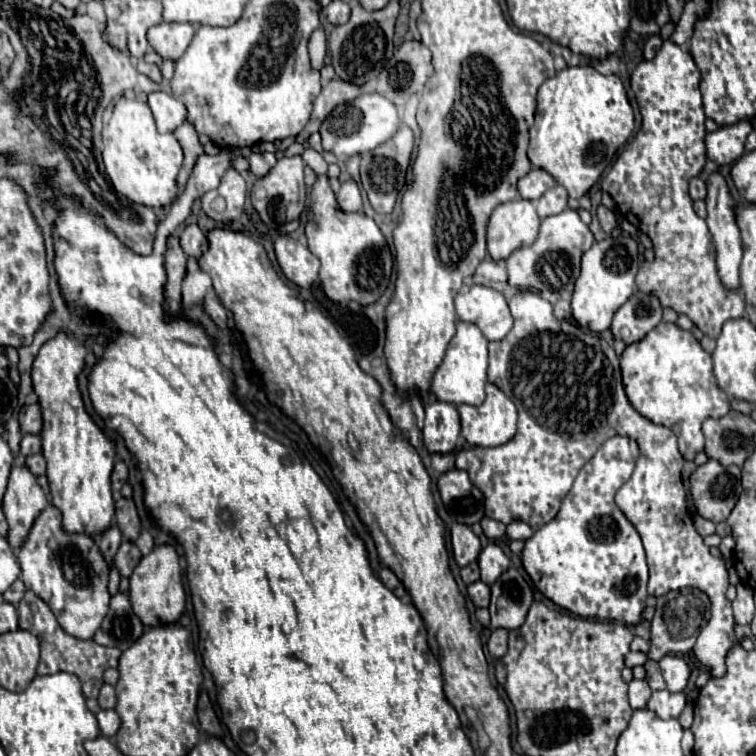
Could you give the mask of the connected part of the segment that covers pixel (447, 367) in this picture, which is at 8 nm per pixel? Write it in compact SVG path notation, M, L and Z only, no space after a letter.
M457 322L457 334L449 342L445 358L437 372L433 374L431 392L437 400L459 404L481 406L485 400L485 384L487 384L487 340L483 338L481 330L469 322Z

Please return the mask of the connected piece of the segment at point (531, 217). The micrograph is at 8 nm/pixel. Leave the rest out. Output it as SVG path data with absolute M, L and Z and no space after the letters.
M523 198L497 206L487 228L487 250L495 262L507 260L517 248L529 246L539 234L541 218L535 204Z

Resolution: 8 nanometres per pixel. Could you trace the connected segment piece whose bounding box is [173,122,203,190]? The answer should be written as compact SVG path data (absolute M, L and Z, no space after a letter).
M183 122L173 134L175 134L175 138L179 140L179 144L181 144L183 152L185 152L183 168L181 168L179 176L177 176L177 186L179 186L179 190L183 190L187 180L189 180L189 176L191 176L191 170L193 170L197 158L203 154L203 146L199 144L197 132L195 132L195 128L189 122Z

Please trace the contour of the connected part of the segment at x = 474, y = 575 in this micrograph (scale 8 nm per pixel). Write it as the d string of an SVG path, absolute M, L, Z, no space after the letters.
M471 562L471 564L463 566L461 568L461 578L463 578L465 584L471 584L471 582L479 580L479 566L477 566L477 562Z

